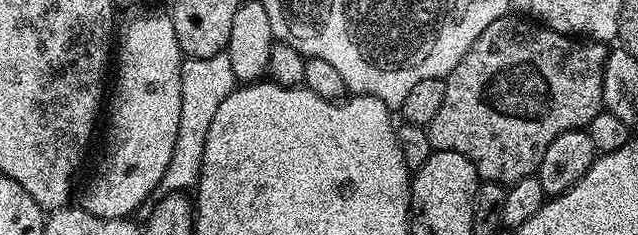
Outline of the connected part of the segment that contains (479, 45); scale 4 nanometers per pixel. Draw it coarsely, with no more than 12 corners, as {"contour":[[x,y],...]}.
{"contour":[[493,21],[446,78],[434,150],[535,175],[604,110],[602,43]]}

